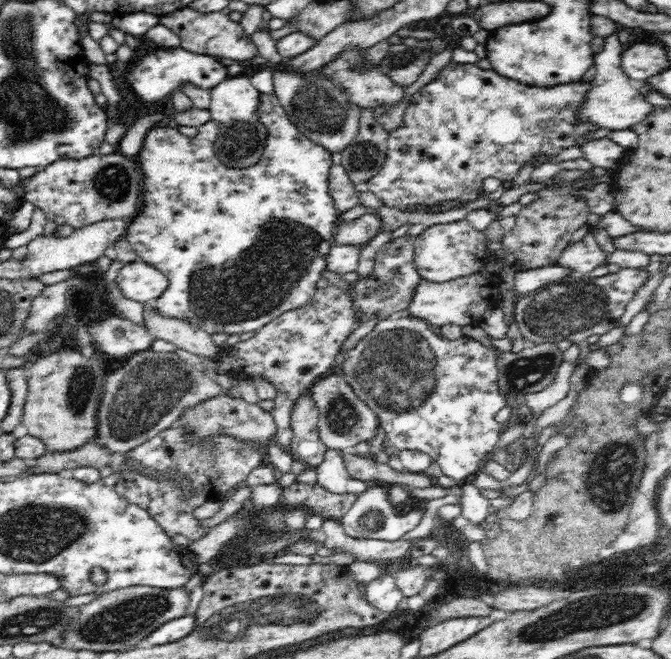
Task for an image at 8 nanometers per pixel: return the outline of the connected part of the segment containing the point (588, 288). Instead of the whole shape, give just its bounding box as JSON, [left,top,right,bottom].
[513,268,646,345]

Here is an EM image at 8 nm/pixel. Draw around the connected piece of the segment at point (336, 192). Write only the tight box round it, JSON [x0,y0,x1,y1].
[328,165,360,212]

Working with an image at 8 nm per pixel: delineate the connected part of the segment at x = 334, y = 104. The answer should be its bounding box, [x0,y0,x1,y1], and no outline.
[272,68,363,153]

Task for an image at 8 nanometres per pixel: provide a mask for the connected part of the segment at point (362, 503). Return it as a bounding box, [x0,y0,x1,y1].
[340,483,422,540]

